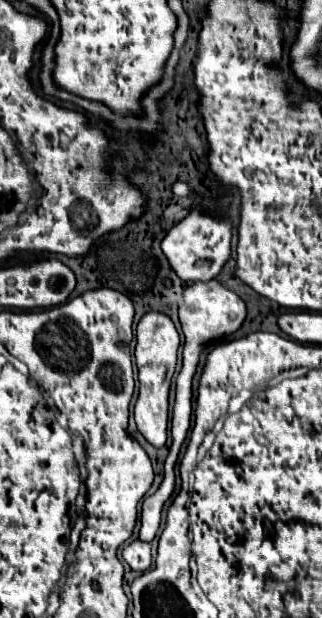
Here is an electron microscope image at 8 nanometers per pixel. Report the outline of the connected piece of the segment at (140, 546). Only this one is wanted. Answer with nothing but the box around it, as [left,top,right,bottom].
[122,540,152,572]

